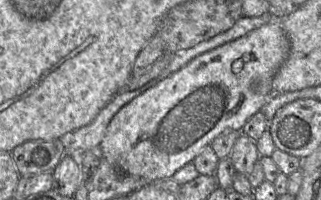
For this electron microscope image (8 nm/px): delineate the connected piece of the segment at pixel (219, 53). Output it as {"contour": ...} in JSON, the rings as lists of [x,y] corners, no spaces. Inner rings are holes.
{"contour":[[[273,19],[270,22],[262,25],[261,27],[249,32],[248,34],[228,42],[220,47],[205,52],[189,63],[183,68],[173,73],[166,79],[162,80],[153,88],[147,90],[140,96],[134,98],[123,108],[121,108],[116,115],[110,121],[106,133],[98,147],[98,153],[100,158],[104,158],[110,164],[115,166],[121,172],[128,175],[142,178],[146,183],[151,183],[161,179],[170,179],[179,169],[186,164],[191,163],[195,157],[201,152],[201,150],[210,145],[212,141],[219,135],[226,131],[240,132],[243,129],[245,123],[257,112],[260,112],[264,105],[267,103],[272,94],[272,80],[283,62],[286,60],[289,53],[289,42],[285,35],[285,32],[281,26],[280,20]]]}

